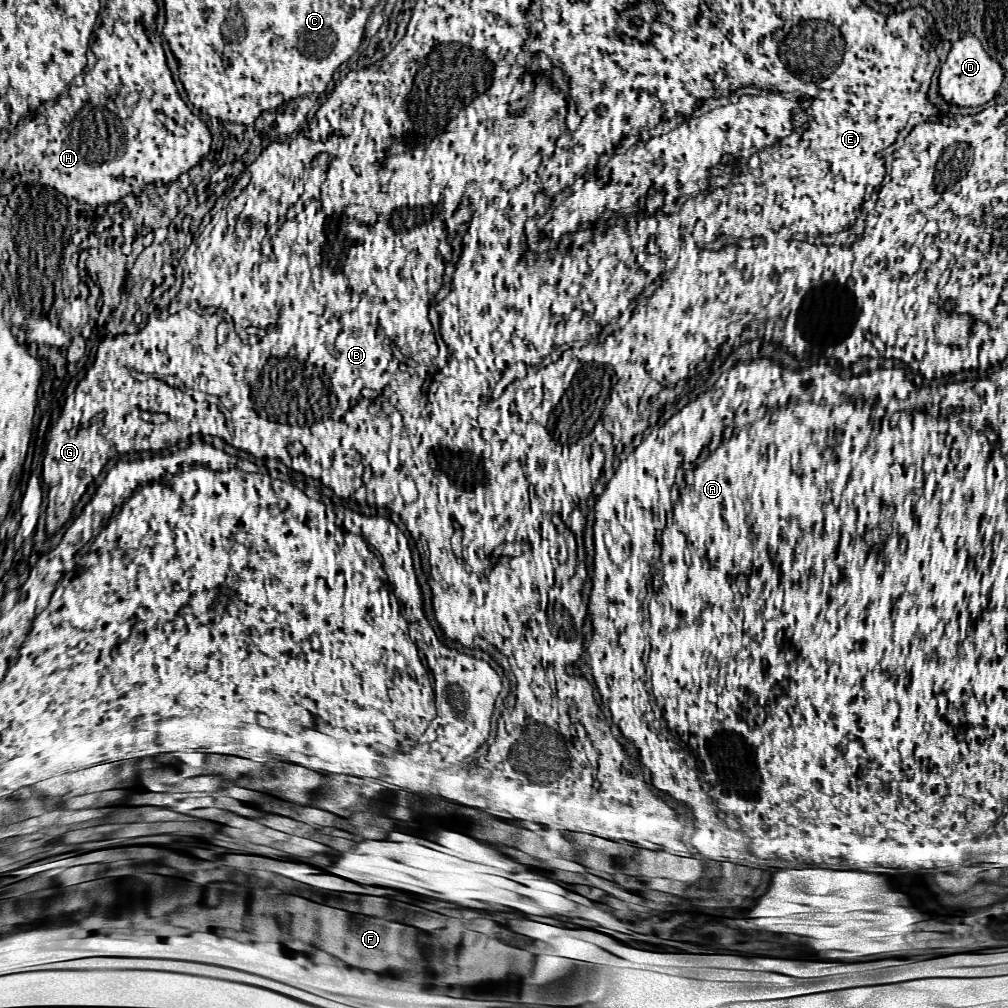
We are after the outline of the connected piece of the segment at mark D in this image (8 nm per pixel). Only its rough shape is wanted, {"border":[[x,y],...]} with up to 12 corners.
{"border":[[976,35],[952,45],[938,79],[958,107],[998,93],[1004,67]]}

